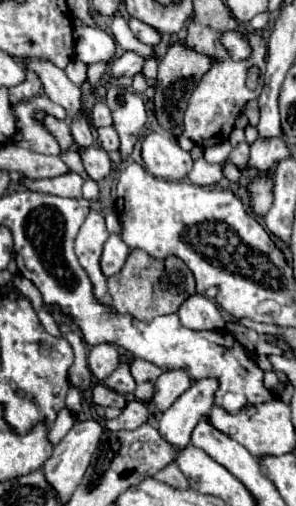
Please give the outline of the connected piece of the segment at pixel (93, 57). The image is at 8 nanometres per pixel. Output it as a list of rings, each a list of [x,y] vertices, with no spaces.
[[[78,19],[74,21],[74,41],[76,41],[76,59],[86,65],[92,63],[110,63],[116,55],[114,37],[98,27],[84,27]]]

